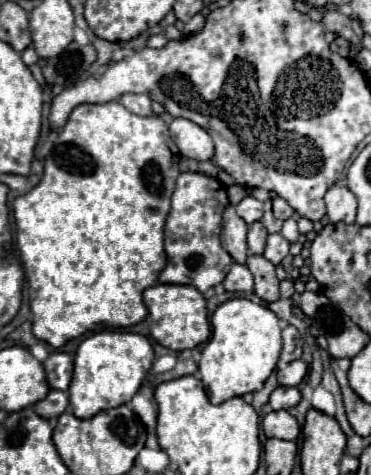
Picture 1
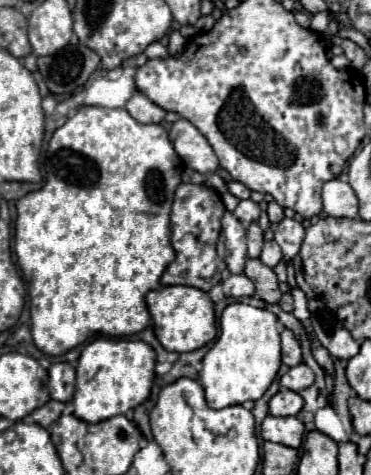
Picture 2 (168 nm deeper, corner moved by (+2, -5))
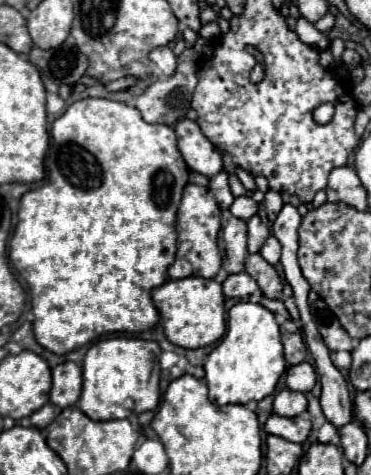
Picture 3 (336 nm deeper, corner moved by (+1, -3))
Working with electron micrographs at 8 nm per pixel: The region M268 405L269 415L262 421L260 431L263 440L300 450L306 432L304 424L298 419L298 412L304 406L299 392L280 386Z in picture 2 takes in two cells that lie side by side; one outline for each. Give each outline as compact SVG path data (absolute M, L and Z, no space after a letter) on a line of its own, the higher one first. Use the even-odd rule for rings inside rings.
M280 386L278 393L270 398L268 405L269 414L275 417L298 416L298 412L304 406L304 401L299 392L289 391Z
M269 414L262 421L260 434L265 442L280 443L300 450L306 432L298 416L275 417Z

